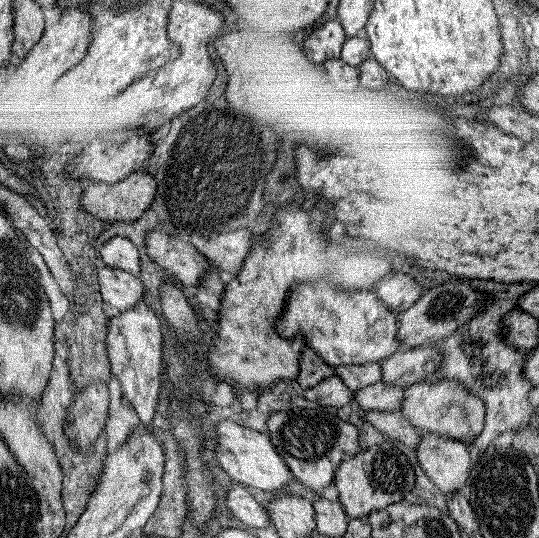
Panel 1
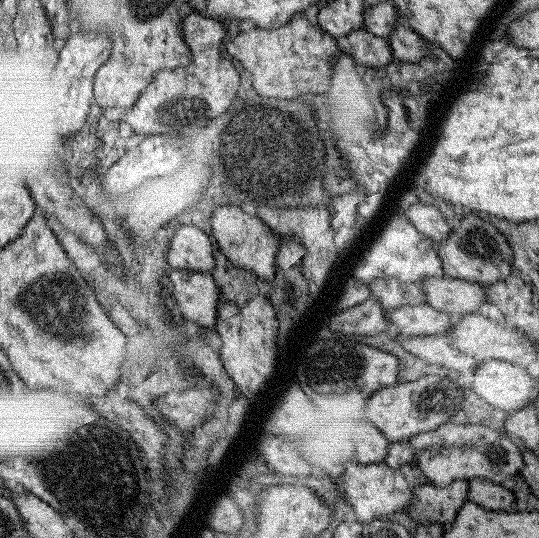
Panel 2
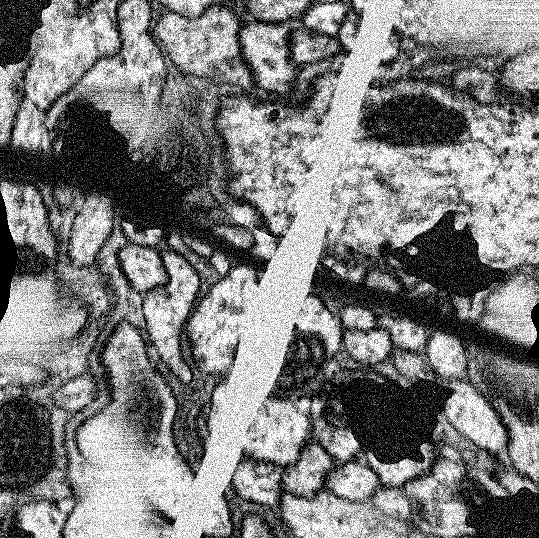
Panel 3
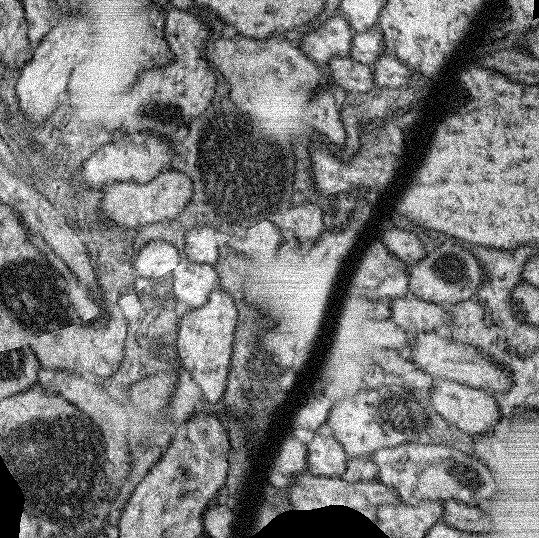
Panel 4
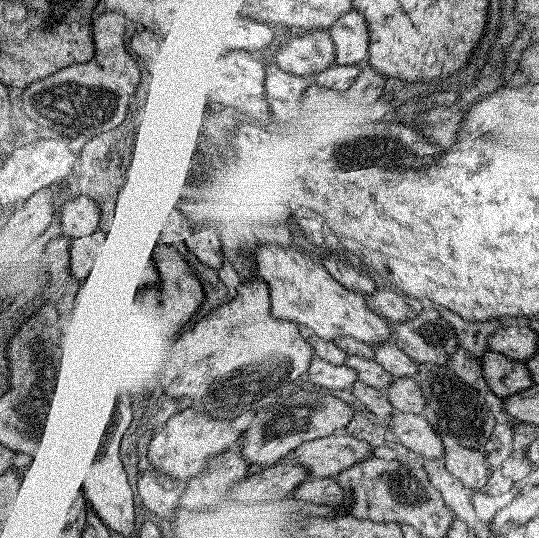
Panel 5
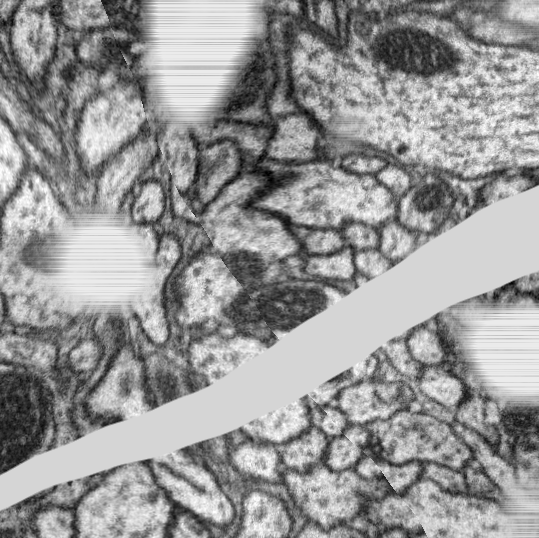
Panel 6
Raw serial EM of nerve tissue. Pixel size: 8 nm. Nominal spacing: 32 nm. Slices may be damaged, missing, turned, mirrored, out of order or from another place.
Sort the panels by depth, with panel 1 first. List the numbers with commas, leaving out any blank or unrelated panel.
1, 4, 2, 6, 3, 5

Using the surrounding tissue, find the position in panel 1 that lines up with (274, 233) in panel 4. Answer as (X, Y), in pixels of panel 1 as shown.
(193, 257)

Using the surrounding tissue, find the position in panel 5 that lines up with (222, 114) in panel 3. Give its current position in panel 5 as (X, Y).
(243, 137)

